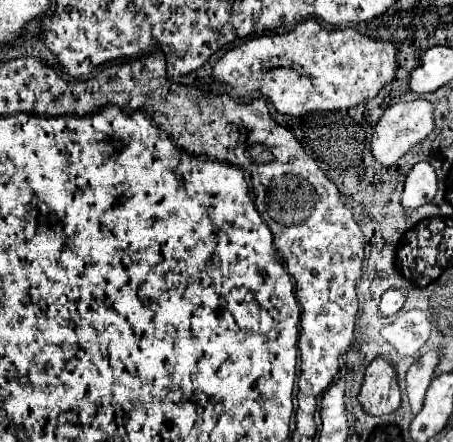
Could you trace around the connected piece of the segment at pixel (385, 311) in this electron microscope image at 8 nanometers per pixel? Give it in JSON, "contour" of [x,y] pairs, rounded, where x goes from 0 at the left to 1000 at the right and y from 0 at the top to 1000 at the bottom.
{"contour":[[[859,654],[841,672],[837,704],[841,704],[841,713],[863,717],[863,713],[872,713],[872,708],[885,704],[890,686],[894,686],[894,658],[890,654]]]}

